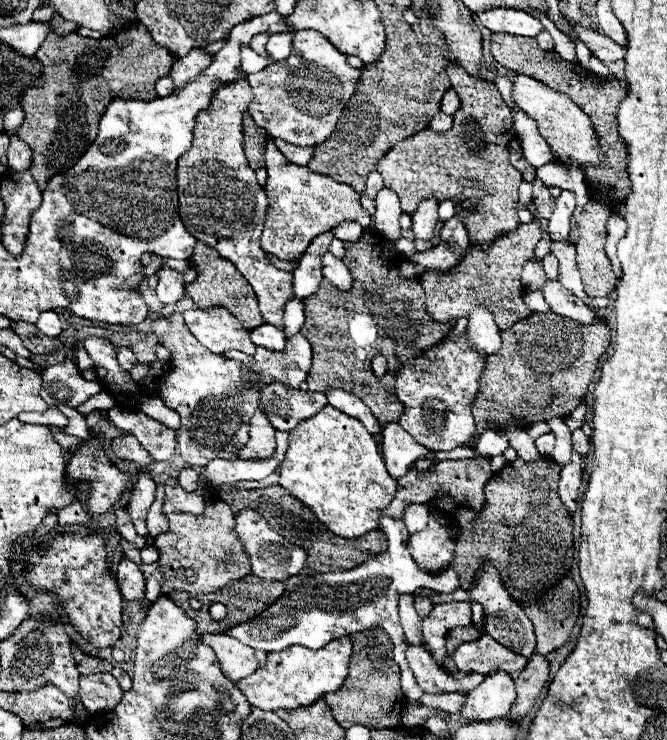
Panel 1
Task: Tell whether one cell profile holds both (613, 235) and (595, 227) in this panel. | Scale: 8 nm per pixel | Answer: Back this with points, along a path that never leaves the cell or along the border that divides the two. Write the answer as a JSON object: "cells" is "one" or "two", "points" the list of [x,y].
{"cells":"two","points":[[613,215],[609,218],[606,225],[605,252],[611,261],[613,272],[618,277]]}

